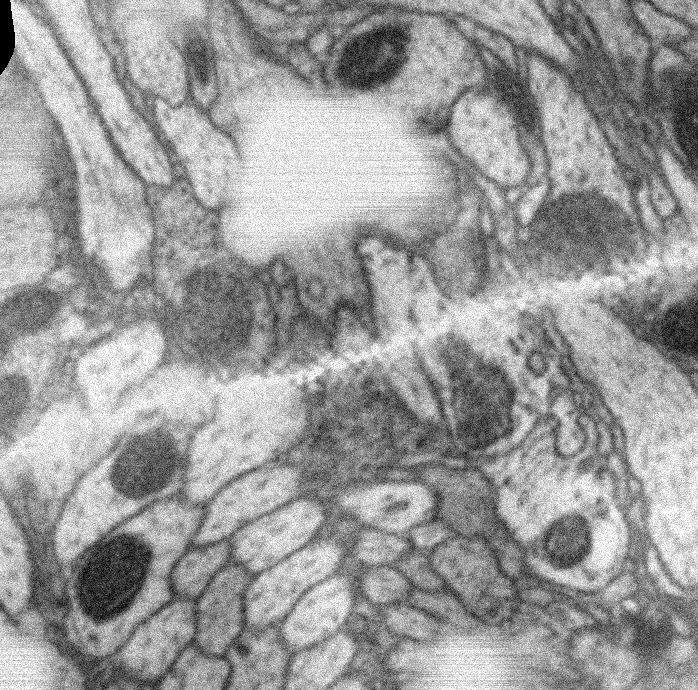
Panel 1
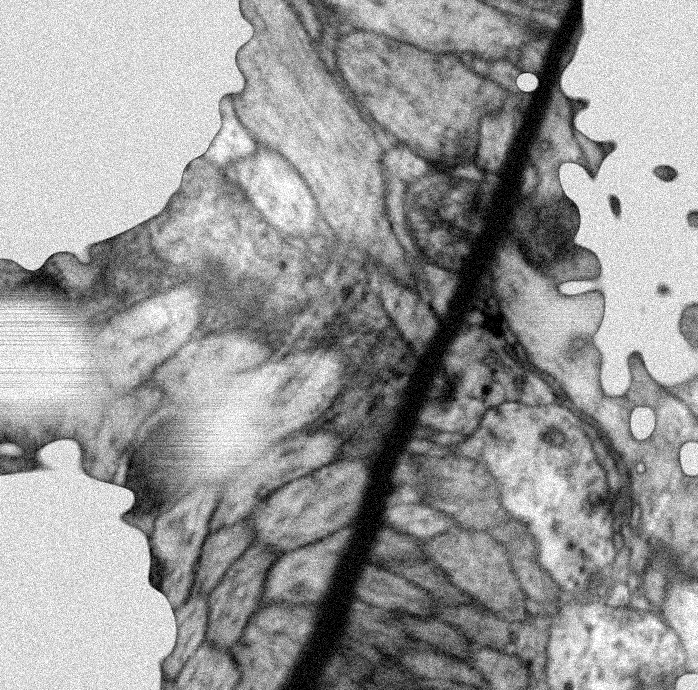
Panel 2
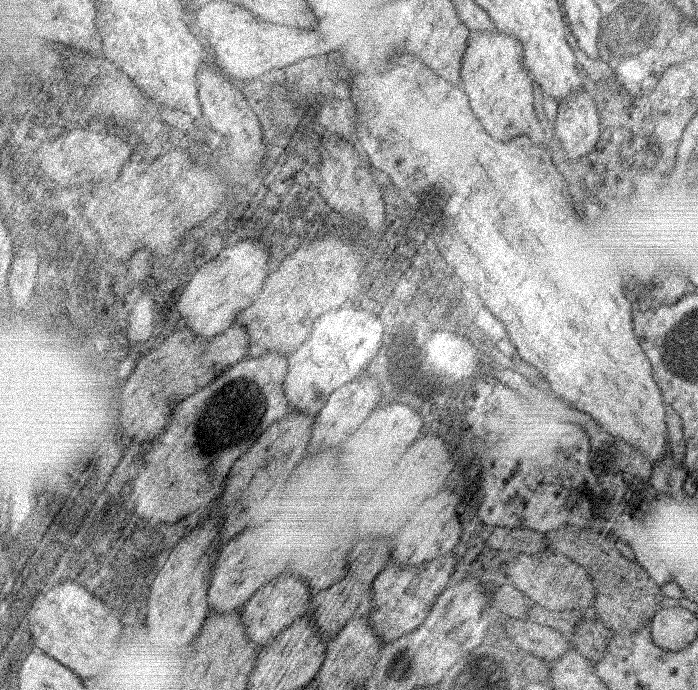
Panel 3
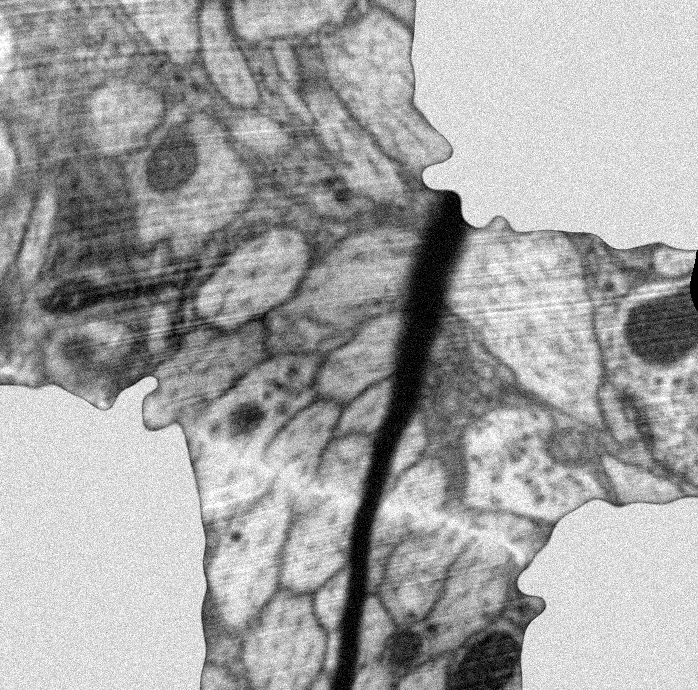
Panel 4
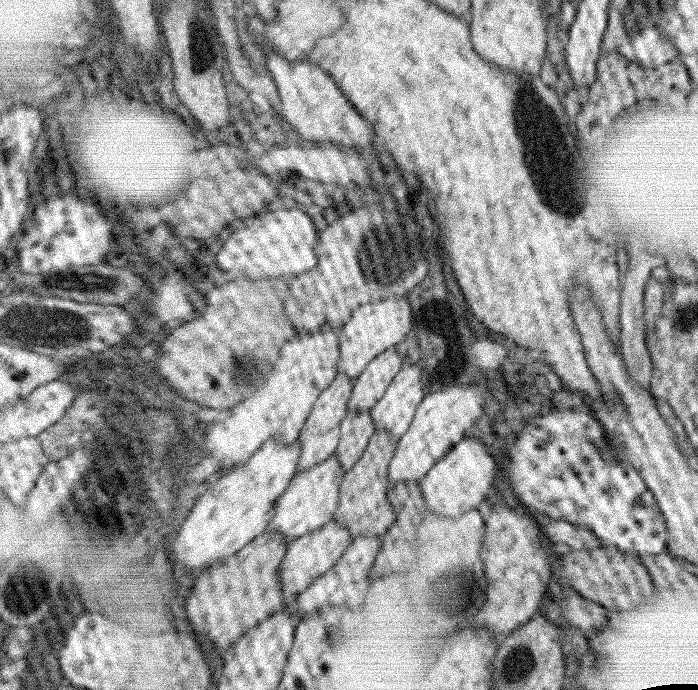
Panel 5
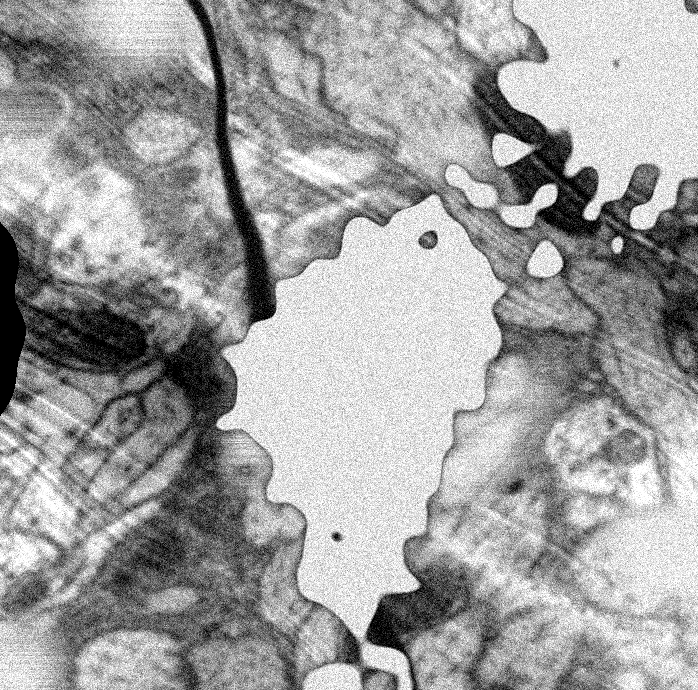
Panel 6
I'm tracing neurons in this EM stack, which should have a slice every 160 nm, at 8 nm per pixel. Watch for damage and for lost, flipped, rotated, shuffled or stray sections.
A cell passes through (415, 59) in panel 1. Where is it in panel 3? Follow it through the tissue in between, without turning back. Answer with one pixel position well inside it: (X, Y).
(426, 22)

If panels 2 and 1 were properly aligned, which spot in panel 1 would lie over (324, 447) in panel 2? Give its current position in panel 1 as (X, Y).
(324, 462)

